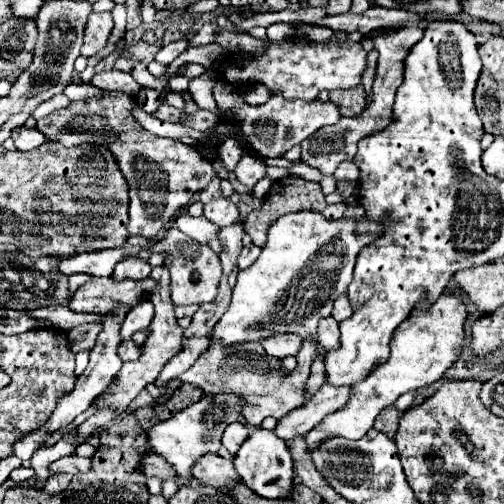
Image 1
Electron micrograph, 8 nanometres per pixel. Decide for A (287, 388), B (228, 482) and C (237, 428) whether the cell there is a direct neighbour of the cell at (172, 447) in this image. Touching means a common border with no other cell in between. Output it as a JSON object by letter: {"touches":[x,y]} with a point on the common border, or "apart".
{"A":{"touches":[233,396]},"B":{"touches":[198,461]},"C":{"touches":[225,429]}}

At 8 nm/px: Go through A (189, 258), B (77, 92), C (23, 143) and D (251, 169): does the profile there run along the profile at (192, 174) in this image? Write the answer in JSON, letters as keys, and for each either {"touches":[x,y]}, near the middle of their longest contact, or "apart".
{"A":{"touches":[163,231]},"B":{"touches":[90,98]},"C":{"touches":[42,132]},"D":"apart"}

